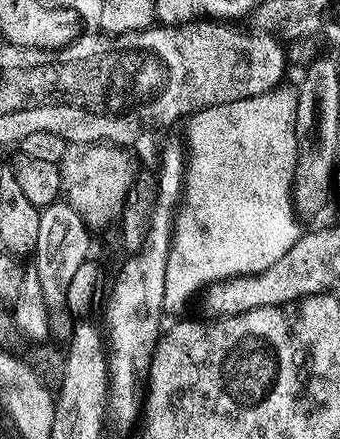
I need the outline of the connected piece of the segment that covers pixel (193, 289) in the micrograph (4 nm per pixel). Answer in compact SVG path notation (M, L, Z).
M278 85L271 91L265 91L255 97L245 97L241 101L229 101L225 105L213 105L209 109L201 109L186 120L187 151L185 150L185 174L181 202L178 204L173 230L169 261L165 265L165 301L164 312L179 311L191 298L198 296L209 283L218 279L231 279L235 275L252 275L261 269L269 269L273 261L277 261L289 248L299 240L301 223L295 216L291 203L291 181L294 175L294 163L297 161L297 141L294 137L294 119L297 113L298 90L294 86Z

